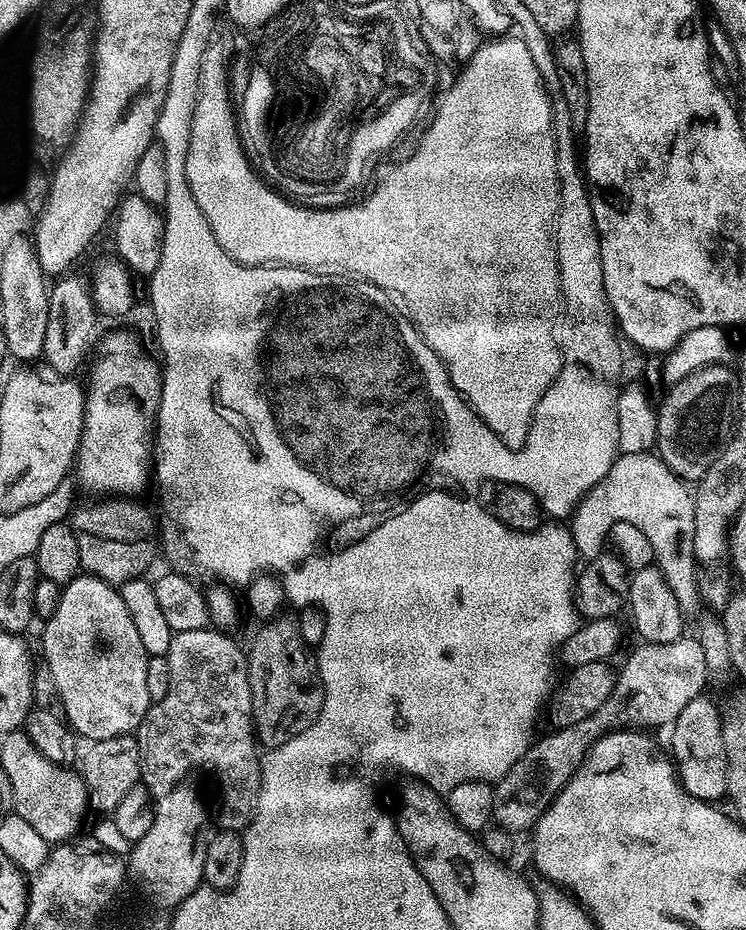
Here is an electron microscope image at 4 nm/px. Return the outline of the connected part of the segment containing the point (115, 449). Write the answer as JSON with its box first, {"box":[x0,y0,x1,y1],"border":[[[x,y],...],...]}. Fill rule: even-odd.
{"box":[74,332,162,498],"border":[[[112,332],[108,337],[101,339],[98,344],[100,346],[101,356],[96,361],[91,361],[92,369],[88,372],[88,386],[84,393],[84,425],[80,434],[80,445],[76,450],[76,462],[74,465],[74,476],[78,481],[79,487],[85,488],[88,492],[97,492],[100,498],[136,498],[139,492],[143,490],[147,484],[150,484],[150,473],[154,468],[154,433],[156,431],[156,415],[160,409],[160,395],[162,394],[162,375],[161,365],[158,363],[157,357],[147,352],[140,345],[140,340],[132,332]]]}

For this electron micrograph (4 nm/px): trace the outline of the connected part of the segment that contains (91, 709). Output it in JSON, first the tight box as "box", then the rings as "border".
{"box":[42,575,150,742],"border":[[[78,575],[63,585],[58,610],[54,610],[49,620],[43,621],[42,627],[43,663],[54,678],[56,693],[60,695],[59,707],[64,708],[63,715],[72,732],[80,738],[85,736],[88,742],[135,733],[150,707],[146,694],[146,662],[149,655],[138,638],[138,630],[134,630],[134,622],[130,622],[126,602],[122,602],[119,591],[96,576]]]}

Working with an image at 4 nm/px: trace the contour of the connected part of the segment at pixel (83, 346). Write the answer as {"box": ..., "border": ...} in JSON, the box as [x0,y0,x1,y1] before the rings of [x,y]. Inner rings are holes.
{"box":[42,278,98,378],"border":[[[68,278],[57,279],[55,283],[51,285],[48,294],[48,321],[46,322],[45,342],[42,353],[42,360],[45,360],[45,362],[56,371],[53,373],[60,378],[71,377],[73,375],[72,371],[74,371],[84,359],[86,359],[85,361],[89,359],[88,350],[91,346],[93,349],[94,343],[98,338],[98,335],[96,336],[96,320],[98,321],[98,313],[96,307],[92,305],[92,296],[89,287],[85,284],[85,281],[83,284],[80,280],[64,279]]]}

